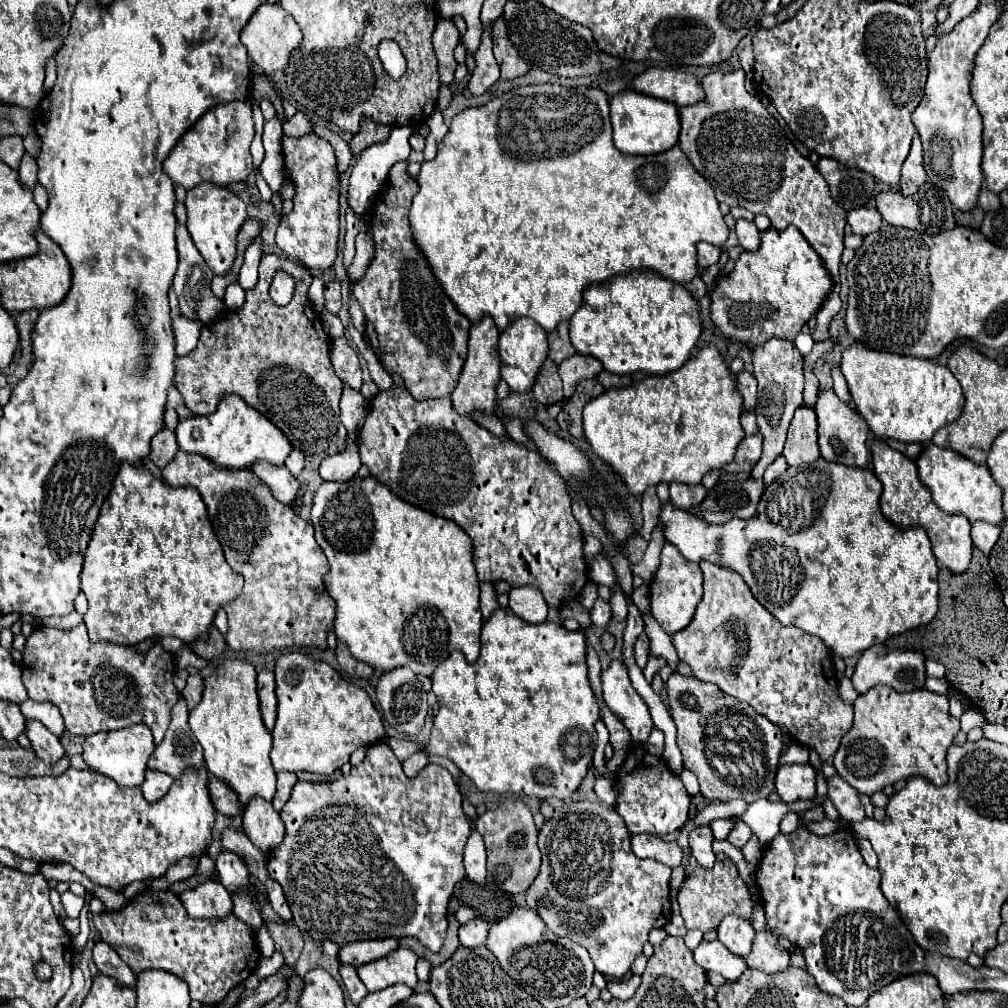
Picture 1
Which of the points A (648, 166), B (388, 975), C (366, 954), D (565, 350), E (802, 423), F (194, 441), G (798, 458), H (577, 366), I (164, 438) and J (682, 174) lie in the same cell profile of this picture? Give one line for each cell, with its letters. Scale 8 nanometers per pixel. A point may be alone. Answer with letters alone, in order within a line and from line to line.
A J
B
C
D
E G
F
H
I

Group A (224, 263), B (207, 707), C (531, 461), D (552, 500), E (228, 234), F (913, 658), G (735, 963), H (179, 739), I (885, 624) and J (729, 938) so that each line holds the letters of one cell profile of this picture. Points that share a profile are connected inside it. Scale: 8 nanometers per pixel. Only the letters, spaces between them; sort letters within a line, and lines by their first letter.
A E
B
C D
F
G
H
I
J

